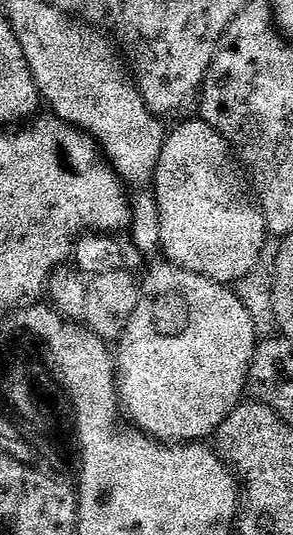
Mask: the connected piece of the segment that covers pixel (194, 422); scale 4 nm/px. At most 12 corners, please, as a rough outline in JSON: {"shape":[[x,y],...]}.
{"shape":[[167,259],[114,353],[123,416],[200,443],[245,396],[258,325]]}

